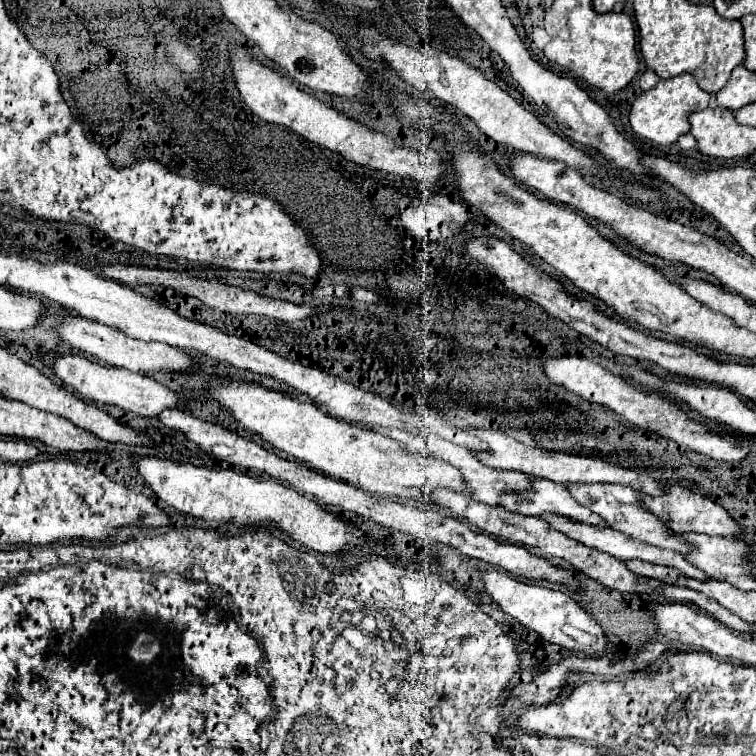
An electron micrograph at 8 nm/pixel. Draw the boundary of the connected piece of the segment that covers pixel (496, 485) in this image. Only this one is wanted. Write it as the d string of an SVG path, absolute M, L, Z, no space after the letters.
M377 429L379 433L387 435L387 437L393 437L395 441L399 441L407 451L411 449L411 453L423 453L423 455L435 455L435 457L441 457L443 461L451 463L453 467L457 467L463 477L465 477L465 483L473 489L473 499L475 501L481 501L481 503L487 503L491 507L501 507L501 495L503 493L509 493L509 491L529 491L531 489L531 481L527 475L519 473L519 471L497 471L493 467L487 467L483 465L481 461L477 461L475 455L471 455L467 449L463 447L457 447L437 435L413 435L413 433L407 433L407 431L401 431L401 429Z

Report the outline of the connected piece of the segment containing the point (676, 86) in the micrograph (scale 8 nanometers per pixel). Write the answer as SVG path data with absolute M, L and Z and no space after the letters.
M691 73L677 75L673 79L659 81L651 91L641 93L629 111L631 129L657 145L671 145L679 139L679 135L689 133L689 115L695 111L703 111L709 105L709 93L705 93Z

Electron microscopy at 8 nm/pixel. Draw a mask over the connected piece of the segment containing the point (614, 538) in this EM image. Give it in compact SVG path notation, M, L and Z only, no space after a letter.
M543 515L543 519L553 527L553 529L557 529L557 531L561 531L561 533L565 533L565 535L569 535L569 537L573 537L575 541L579 541L579 543L583 543L583 545L587 545L587 547L595 547L595 549L599 549L599 551L603 551L603 553L609 553L609 555L613 555L613 557L617 557L619 561L631 561L631 559L641 559L641 561L647 561L647 563L655 563L655 565L667 565L667 567L675 567L675 569L679 569L683 575L687 575L687 577L693 577L693 579L699 579L699 581L707 581L709 577L699 569L699 567L695 567L695 565L691 565L681 553L677 553L677 551L667 551L667 549L659 549L659 547L653 547L653 545L647 545L647 543L643 543L643 541L635 541L633 537L627 537L625 533L619 533L619 531L615 531L615 529L609 529L609 527L605 527L605 529L599 529L599 527L591 527L591 525L579 525L579 523L575 523L575 521L571 521L571 519L565 519L565 517L555 517L555 515Z

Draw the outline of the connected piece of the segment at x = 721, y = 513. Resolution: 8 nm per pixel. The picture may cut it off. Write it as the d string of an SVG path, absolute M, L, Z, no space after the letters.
M671 485L669 491L663 491L659 497L643 493L641 501L643 505L647 505L651 513L661 517L673 531L677 529L679 533L705 533L705 535L725 535L725 537L739 537L743 533L743 527L721 505L717 505L709 497L697 495L679 485Z

